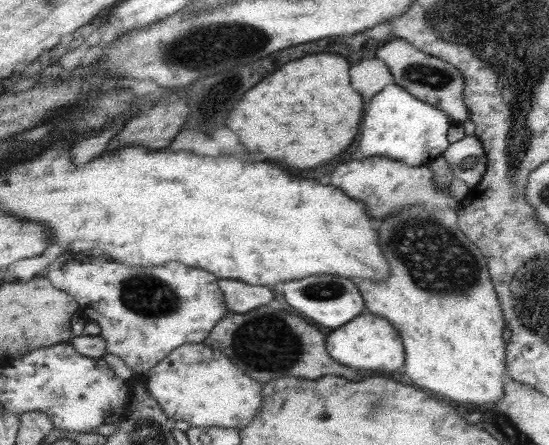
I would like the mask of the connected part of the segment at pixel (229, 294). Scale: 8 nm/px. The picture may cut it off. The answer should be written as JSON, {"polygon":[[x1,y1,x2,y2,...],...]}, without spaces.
{"polygon":[[219,279,218,287,226,301,226,309,237,314,249,312,257,306,265,306,273,300,271,290,263,286,250,286,249,283,243,284,237,280]]}

